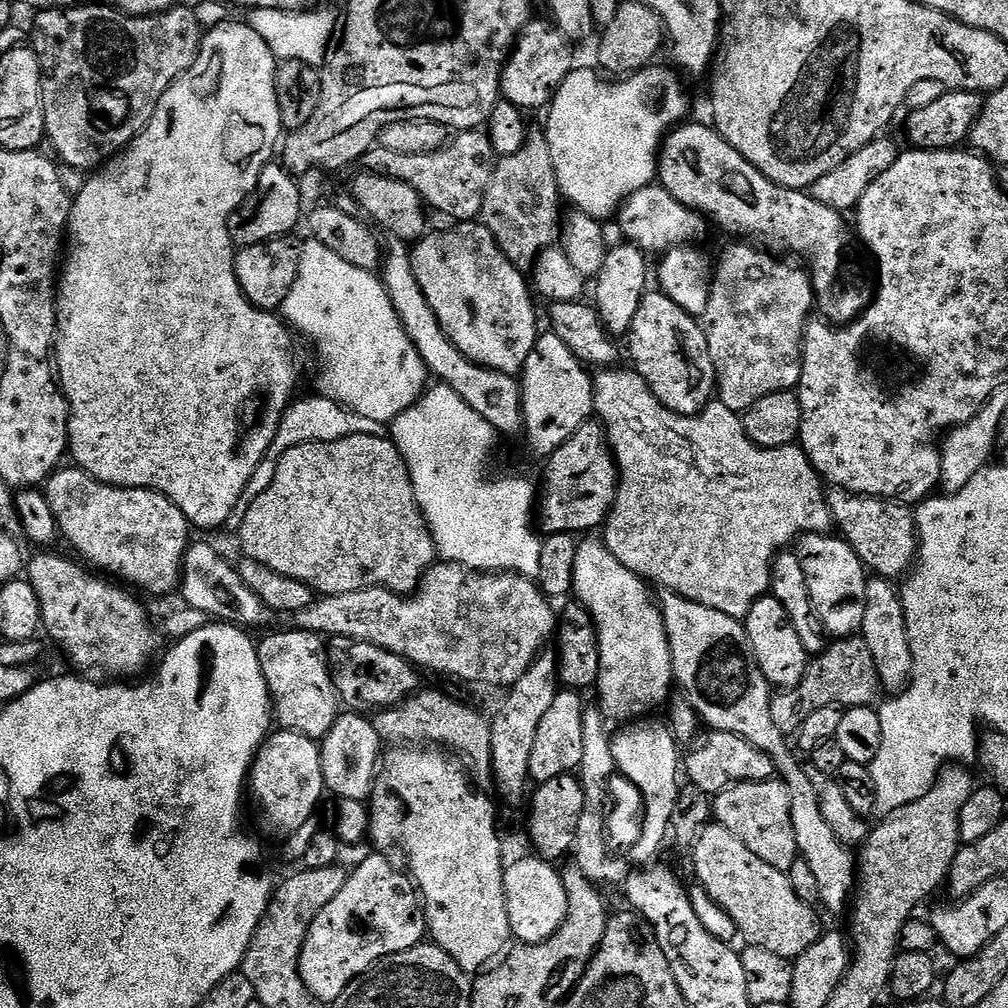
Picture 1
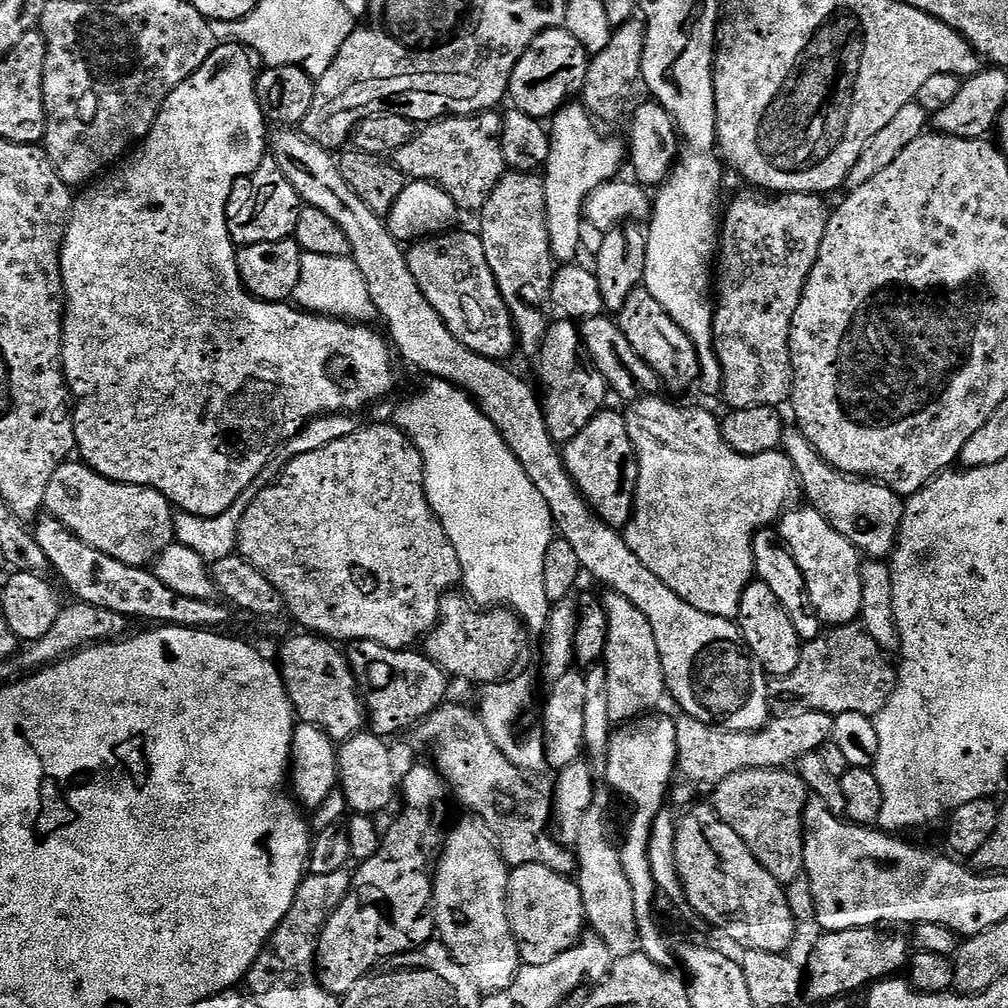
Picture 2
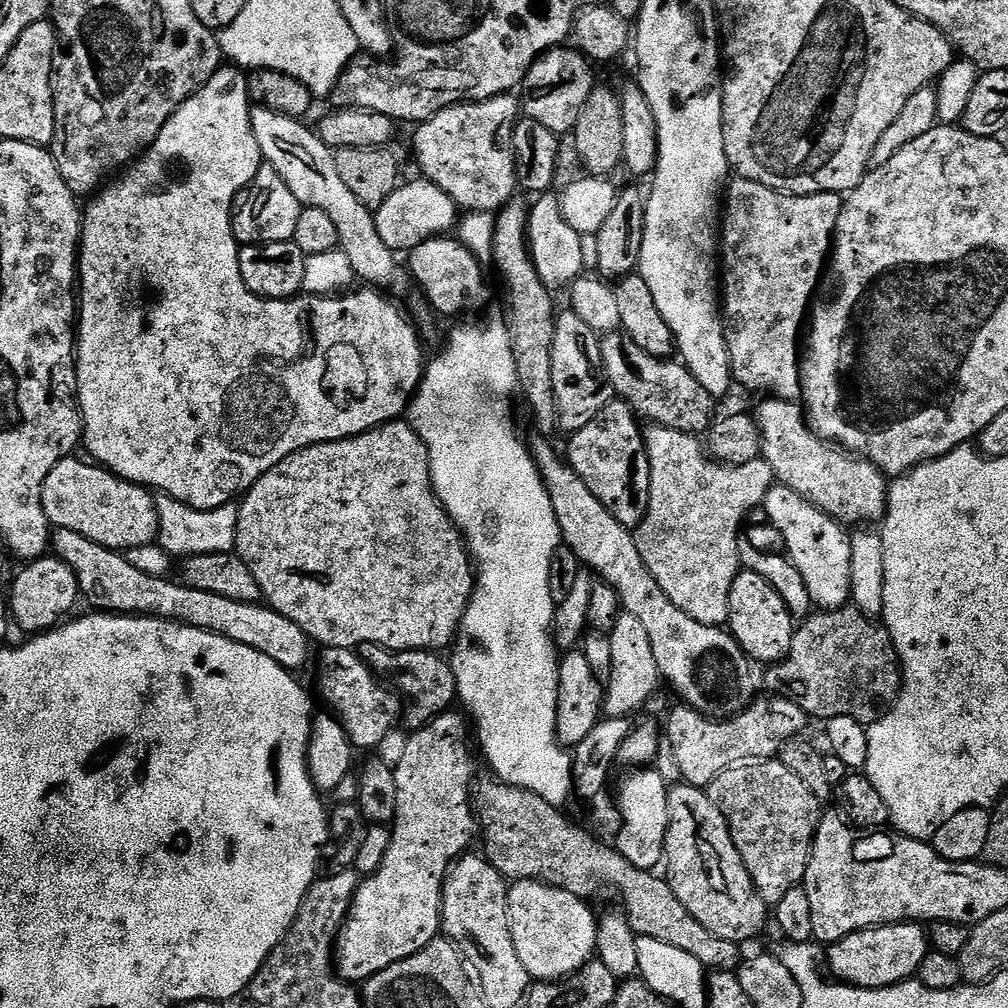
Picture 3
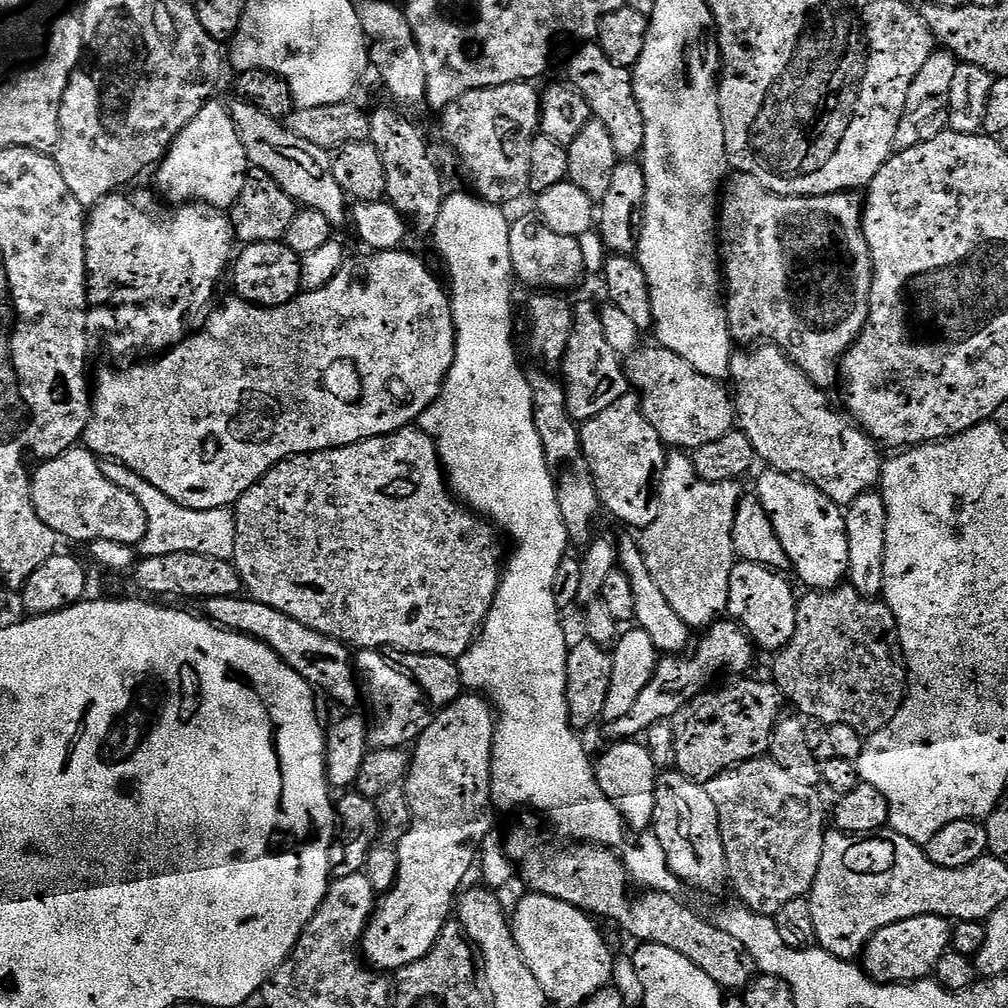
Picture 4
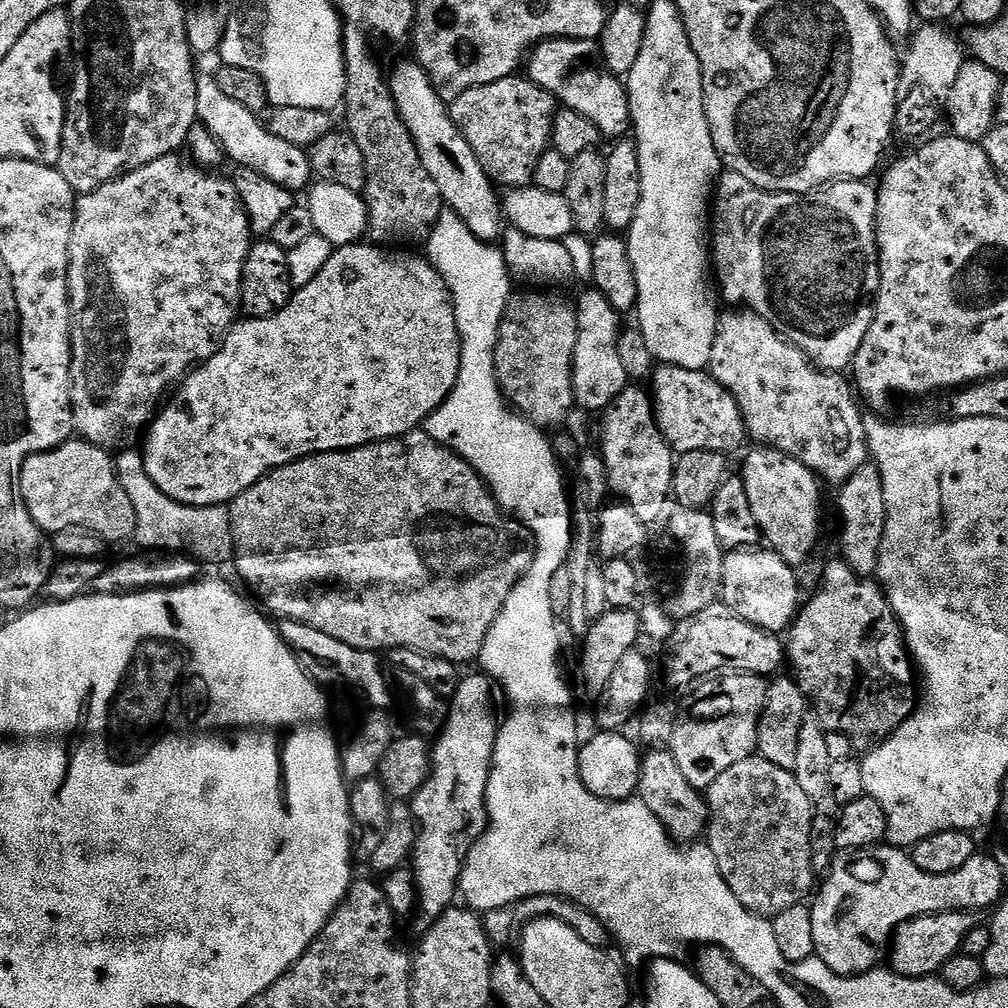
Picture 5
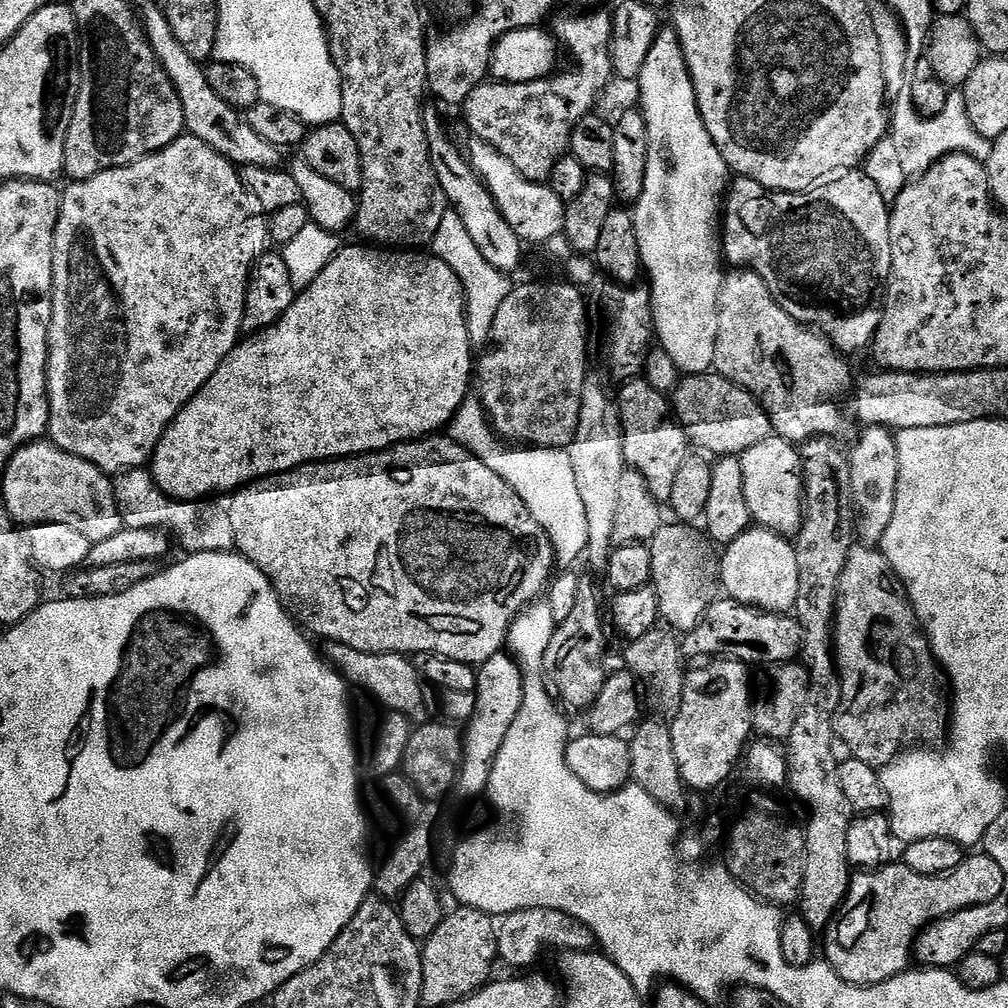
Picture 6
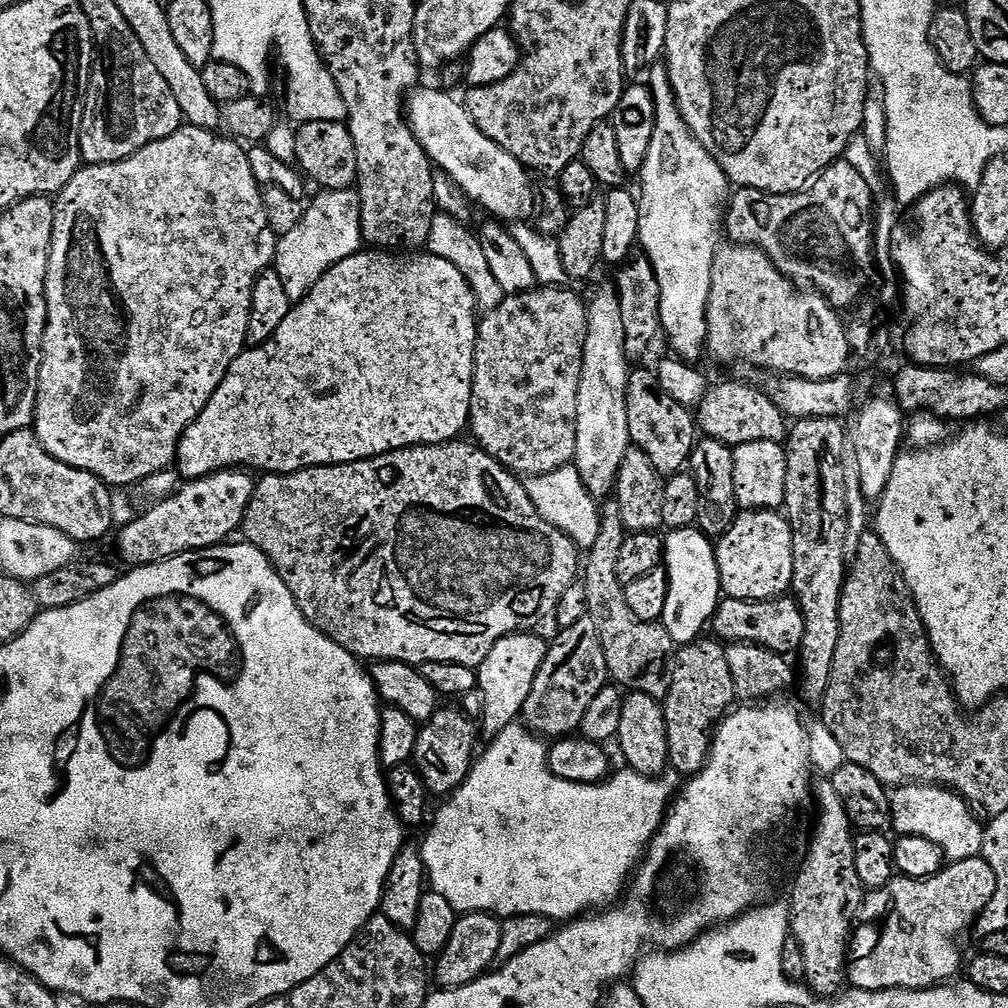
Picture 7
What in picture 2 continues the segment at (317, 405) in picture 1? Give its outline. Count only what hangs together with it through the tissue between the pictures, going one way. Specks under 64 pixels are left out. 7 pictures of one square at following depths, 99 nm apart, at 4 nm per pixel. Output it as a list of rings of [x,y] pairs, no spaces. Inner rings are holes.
[[[333,414],[317,416],[316,419],[310,421],[298,435],[290,438],[276,451],[272,461],[261,470],[258,479],[249,488],[242,490],[242,494],[238,494],[234,506],[230,506],[230,510],[217,516],[199,516],[177,511],[174,516],[176,522],[175,543],[188,546],[190,550],[194,550],[194,554],[198,554],[203,560],[209,562],[233,555],[237,551],[238,530],[242,526],[242,518],[246,518],[246,510],[250,510],[250,502],[254,502],[254,498],[258,498],[258,494],[263,488],[269,488],[271,484],[275,484],[276,479],[284,473],[284,467],[294,458],[298,458],[302,454],[310,454],[310,450],[322,450],[322,446],[330,446],[330,442],[338,442],[341,438],[350,438],[350,434],[354,434],[357,430],[358,421],[356,420],[357,417],[352,414]]]

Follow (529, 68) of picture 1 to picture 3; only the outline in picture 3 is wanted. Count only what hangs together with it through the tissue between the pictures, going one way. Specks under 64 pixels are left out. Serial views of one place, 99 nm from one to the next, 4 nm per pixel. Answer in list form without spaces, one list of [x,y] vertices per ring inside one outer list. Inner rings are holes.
[[[572,46],[551,48],[538,57],[518,89],[523,115],[557,134],[571,133],[594,87],[591,67],[588,57]]]

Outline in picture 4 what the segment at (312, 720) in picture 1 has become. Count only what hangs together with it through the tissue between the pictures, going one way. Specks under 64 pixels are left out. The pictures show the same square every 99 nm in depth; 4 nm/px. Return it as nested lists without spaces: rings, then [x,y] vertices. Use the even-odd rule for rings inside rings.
[[[360,650],[354,656],[359,679],[366,685],[366,704],[368,700],[372,707],[373,720],[370,720],[368,729],[368,747],[407,749],[415,745],[417,738],[424,733],[424,728],[430,726],[434,709],[424,697],[418,682],[384,656],[387,655],[380,650]]]

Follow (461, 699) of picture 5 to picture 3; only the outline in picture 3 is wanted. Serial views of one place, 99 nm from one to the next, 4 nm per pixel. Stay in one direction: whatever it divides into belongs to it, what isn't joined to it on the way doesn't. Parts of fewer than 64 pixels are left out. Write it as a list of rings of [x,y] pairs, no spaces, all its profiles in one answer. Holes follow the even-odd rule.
[[[449,710],[438,718],[434,718],[425,725],[413,731],[408,737],[408,745],[404,748],[404,753],[400,756],[400,761],[395,761],[394,771],[398,782],[398,814],[390,831],[390,850],[386,850],[386,858],[382,858],[382,866],[373,876],[361,879],[360,888],[356,892],[356,897],[352,899],[352,908],[348,911],[348,919],[340,928],[340,937],[336,940],[334,949],[334,967],[341,980],[349,982],[363,982],[369,980],[374,974],[386,970],[386,966],[394,966],[402,958],[410,958],[424,949],[431,940],[437,939],[442,932],[442,917],[444,915],[444,881],[452,867],[461,856],[469,851],[472,839],[478,836],[478,817],[474,807],[474,784],[472,788],[472,775],[476,772],[476,764],[472,761],[472,748],[468,745],[468,732],[470,736],[470,724],[459,711]]]

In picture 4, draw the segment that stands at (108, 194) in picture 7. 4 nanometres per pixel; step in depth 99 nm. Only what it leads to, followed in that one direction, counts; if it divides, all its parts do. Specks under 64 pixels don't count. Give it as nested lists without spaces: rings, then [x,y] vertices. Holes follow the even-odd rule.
[[[113,194],[102,198],[87,213],[84,225],[84,254],[86,256],[86,270],[88,271],[88,335],[101,340],[116,356],[132,356],[135,352],[144,352],[147,348],[167,350],[180,343],[193,330],[199,329],[208,319],[208,313],[217,299],[216,287],[220,279],[225,279],[230,268],[230,261],[234,256],[234,233],[231,219],[221,209],[211,208],[208,204],[189,202],[169,210],[159,208],[148,200],[131,200],[128,194]]]

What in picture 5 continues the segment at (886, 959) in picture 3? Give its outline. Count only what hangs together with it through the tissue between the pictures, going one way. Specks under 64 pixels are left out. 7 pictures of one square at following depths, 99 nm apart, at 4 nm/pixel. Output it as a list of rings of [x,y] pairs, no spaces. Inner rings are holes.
[[[935,912],[929,916],[915,916],[899,924],[890,941],[891,971],[915,980],[932,978],[943,969],[948,960],[957,956],[964,947],[964,939],[977,927],[977,917],[971,912]]]

